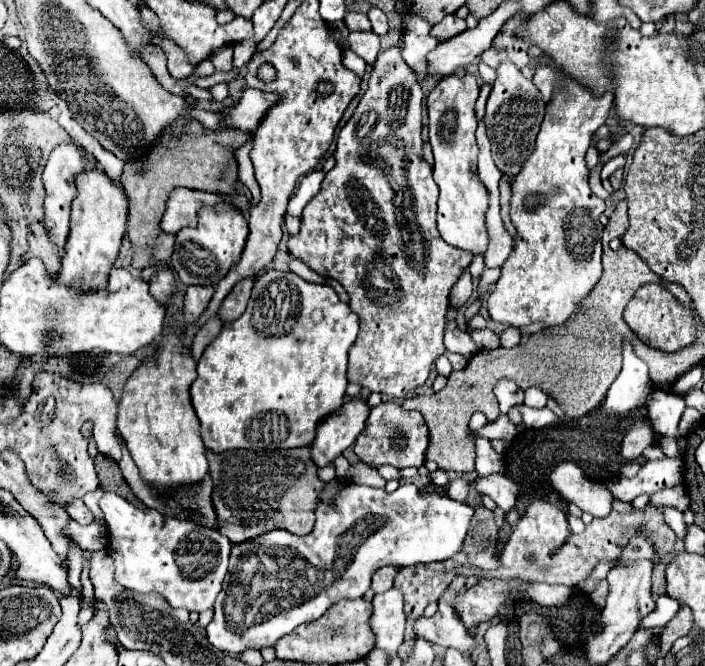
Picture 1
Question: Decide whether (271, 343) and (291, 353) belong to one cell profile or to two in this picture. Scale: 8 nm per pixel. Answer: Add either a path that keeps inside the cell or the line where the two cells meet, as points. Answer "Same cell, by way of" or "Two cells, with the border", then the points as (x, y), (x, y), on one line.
Same cell, by way of (281, 347)

